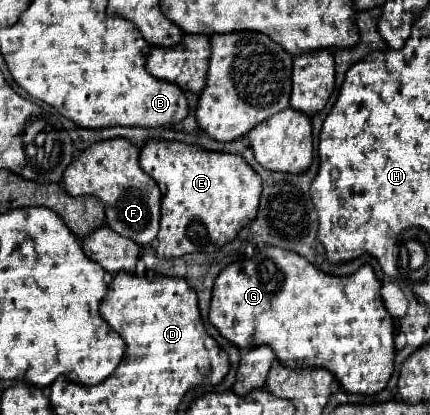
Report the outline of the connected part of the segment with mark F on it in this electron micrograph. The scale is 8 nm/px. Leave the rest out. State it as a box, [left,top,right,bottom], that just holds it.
[63,139,161,247]

